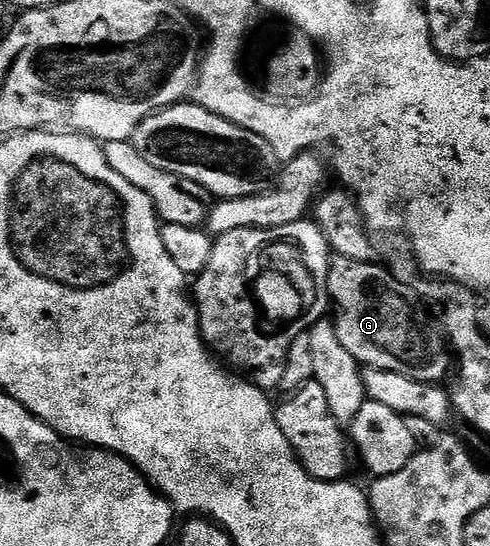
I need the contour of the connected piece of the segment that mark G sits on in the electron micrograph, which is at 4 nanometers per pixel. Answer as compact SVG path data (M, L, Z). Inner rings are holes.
M344 256L332 259L327 286L334 307L335 304L339 307L339 320L334 321L337 338L360 365L393 374L405 374L405 378L413 378L417 382L443 382L447 371L450 368L452 371L453 356L449 351L448 341L437 331L432 317L425 311L423 301L412 288L397 282L395 275L382 264L350 260Z

